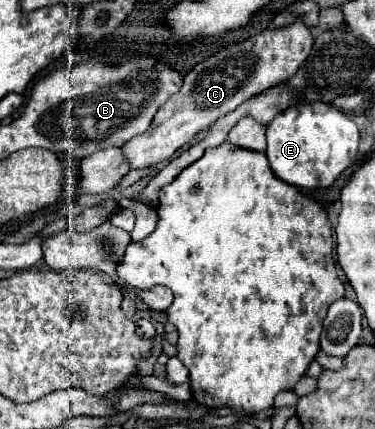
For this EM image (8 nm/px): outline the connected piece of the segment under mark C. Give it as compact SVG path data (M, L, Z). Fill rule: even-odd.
M298 18L290 26L260 30L256 36L226 46L218 50L214 56L202 60L186 74L180 92L176 92L156 112L150 128L144 134L138 134L126 144L122 144L122 154L128 166L132 170L142 170L168 160L198 132L208 130L210 124L214 124L214 120L236 110L254 94L264 92L266 88L280 84L282 80L288 80L308 58L312 44L314 36L310 28L302 22L302 18Z

